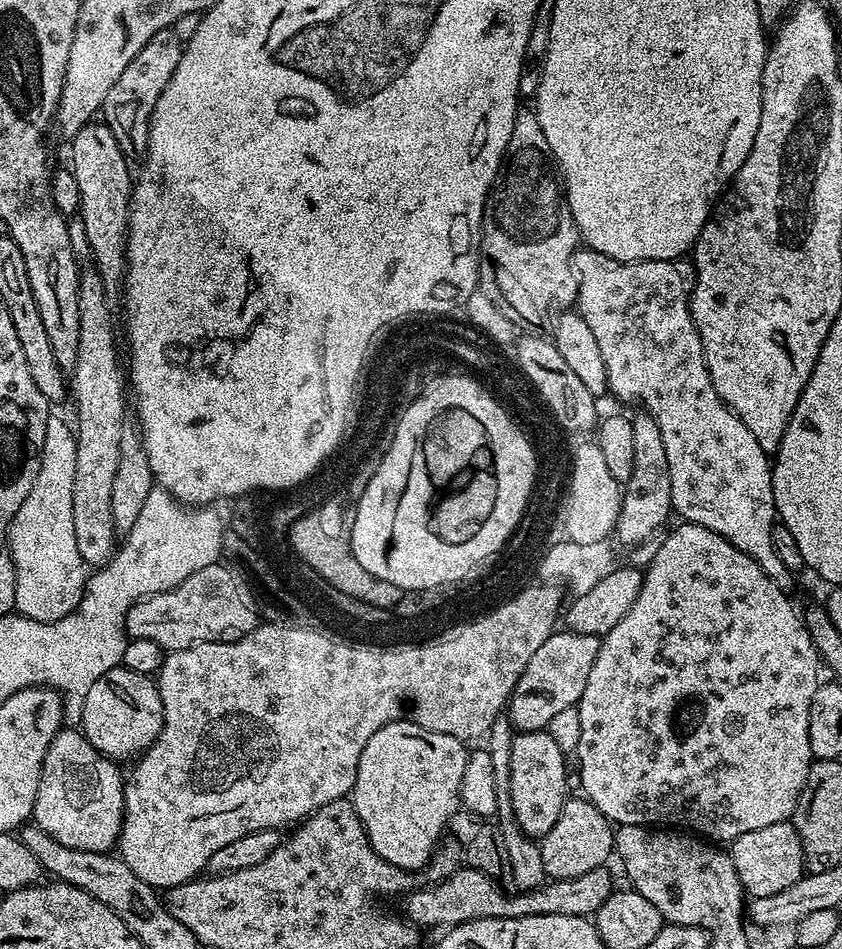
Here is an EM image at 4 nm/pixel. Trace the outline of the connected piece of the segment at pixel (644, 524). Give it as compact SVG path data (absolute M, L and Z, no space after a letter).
M643 410L631 417L634 430L634 471L622 485L620 513L616 519L614 540L627 546L643 544L657 534L656 531L673 515L672 495L670 494L670 462L666 462L666 446L662 442L662 430L654 418Z

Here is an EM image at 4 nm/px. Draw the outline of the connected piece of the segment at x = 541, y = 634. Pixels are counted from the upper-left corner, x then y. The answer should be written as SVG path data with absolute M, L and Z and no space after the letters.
M540 588L539 591L529 591L519 596L515 603L501 608L488 619L464 627L460 634L450 636L450 640L438 644L432 642L432 646L422 644L419 647L411 647L397 644L391 650L286 650L286 646L276 646L276 630L261 630L257 626L250 634L238 638L232 644L195 644L186 650L167 653L164 665L158 673L164 725L156 741L135 761L136 769L133 770L132 777L127 777L124 785L124 825L118 841L120 859L126 862L126 866L130 866L130 870L134 870L134 874L138 874L138 878L142 878L142 882L157 890L167 890L184 884L187 880L197 879L207 869L210 857L229 842L243 838L246 834L254 834L258 830L280 830L283 829L283 824L295 825L322 806L345 799L356 781L358 758L362 758L366 742L370 742L370 738L374 738L374 734L382 730L382 726L395 720L412 720L426 730L438 730L438 734L450 734L465 742L476 740L479 736L480 739L487 737L490 726L494 726L494 722L501 719L522 670L526 670L526 662L534 658L538 646L542 646L542 642L546 642L546 638L552 635L557 627L558 620L553 618L552 614L560 616L561 612L556 591Z

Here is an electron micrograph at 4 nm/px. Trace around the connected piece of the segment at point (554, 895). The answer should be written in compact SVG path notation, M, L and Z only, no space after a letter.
M461 866L454 874L428 886L432 888L417 887L407 893L403 897L405 912L403 915L421 930L436 927L447 930L455 924L465 924L482 918L518 918L520 920L523 916L545 916L546 914L592 918L602 906L602 902L606 902L606 898L614 891L612 876L608 871L607 867L595 868L586 874L578 874L578 878L548 880L529 892L513 891L512 896L504 896L505 889L489 876L473 868Z

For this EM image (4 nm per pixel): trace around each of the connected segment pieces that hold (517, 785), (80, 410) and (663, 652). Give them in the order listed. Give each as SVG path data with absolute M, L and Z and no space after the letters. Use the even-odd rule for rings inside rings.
M541 730L538 732L516 732L510 746L510 802L514 806L514 818L518 826L533 838L543 838L558 822L558 814L562 814L564 801L570 795L568 789L568 768L564 765L564 752L560 744L551 736L551 731Z
M85 267L81 271L78 286L78 362L70 370L70 396L71 399L76 399L74 431L78 446L78 462L74 466L74 539L78 541L78 554L82 554L85 565L93 569L103 568L115 556L118 547L118 533L114 526L114 510L110 508L110 498L114 487L114 474L118 471L122 426L126 423L126 372L122 367L121 357L120 360L116 357L116 332L112 329L112 312L108 309L108 304L110 298L99 272L95 267Z
M687 522L677 525L664 541L661 539L657 543L654 558L643 569L644 581L638 590L638 598L634 598L634 606L630 606L630 610L626 610L626 618L622 618L622 622L618 622L618 626L601 639L598 658L594 658L586 690L582 690L580 703L574 709L576 724L580 727L580 737L576 740L580 784L584 787L582 792L586 799L613 825L671 826L676 830L687 830L709 842L731 842L742 834L750 834L750 830L762 830L762 826L774 826L774 822L788 820L795 812L814 759L810 750L810 702L822 683L822 661L804 625L803 615L798 610L796 613L792 605L793 597L774 586L754 558L742 554L742 550L733 546L731 540L722 538L722 534L706 530L706 526ZM688 684L706 684L702 690L704 696L710 698L710 708L692 740L682 744L680 740L672 740L670 712L674 708L674 698L688 692Z

